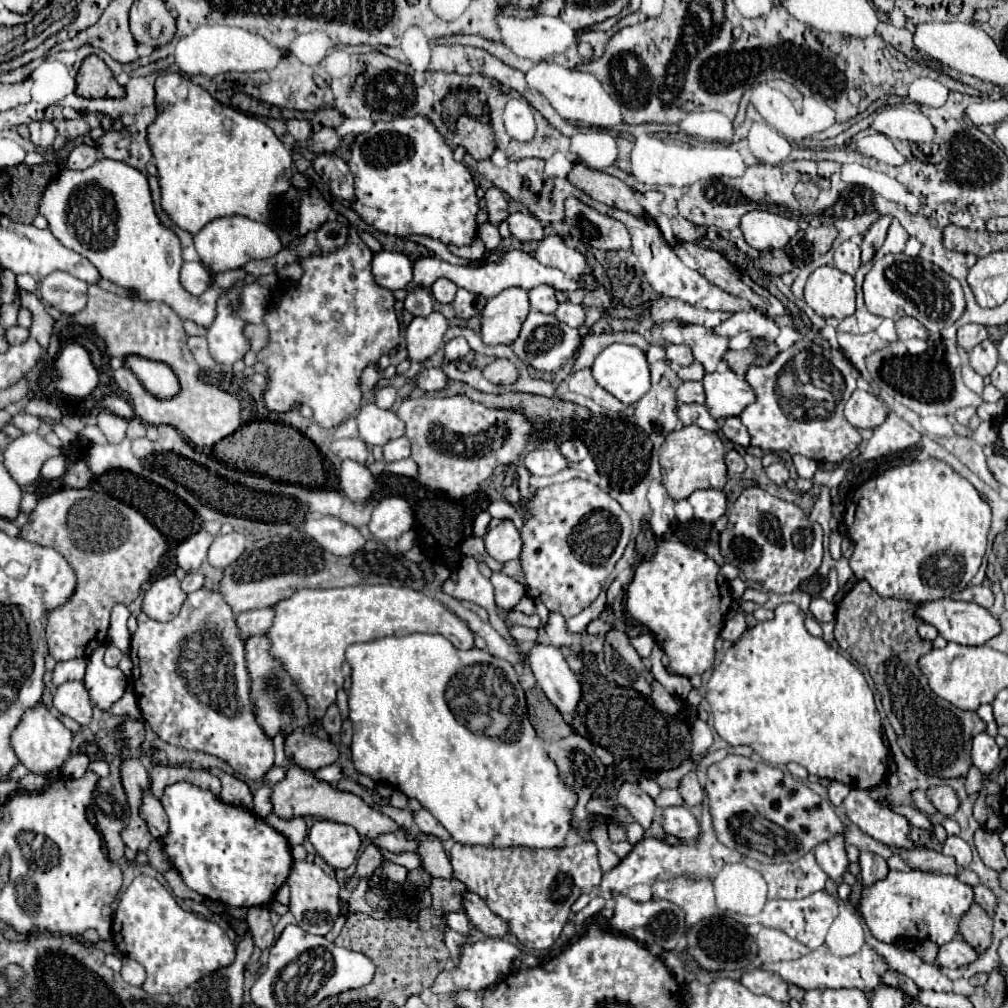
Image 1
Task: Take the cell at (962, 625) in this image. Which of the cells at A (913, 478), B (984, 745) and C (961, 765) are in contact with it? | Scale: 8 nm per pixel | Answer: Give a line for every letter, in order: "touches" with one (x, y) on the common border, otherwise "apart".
A: touches (934, 599)
B: apart
C: touches (914, 614)

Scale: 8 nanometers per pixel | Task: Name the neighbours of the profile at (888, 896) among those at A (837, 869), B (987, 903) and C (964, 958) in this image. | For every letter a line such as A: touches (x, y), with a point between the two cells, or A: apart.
A: apart
B: touches (973, 894)
C: touches (948, 941)

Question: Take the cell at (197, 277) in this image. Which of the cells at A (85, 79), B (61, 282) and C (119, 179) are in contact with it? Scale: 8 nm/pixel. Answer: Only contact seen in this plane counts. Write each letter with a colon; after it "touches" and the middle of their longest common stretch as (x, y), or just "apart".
A: apart
B: apart
C: touches (186, 290)

